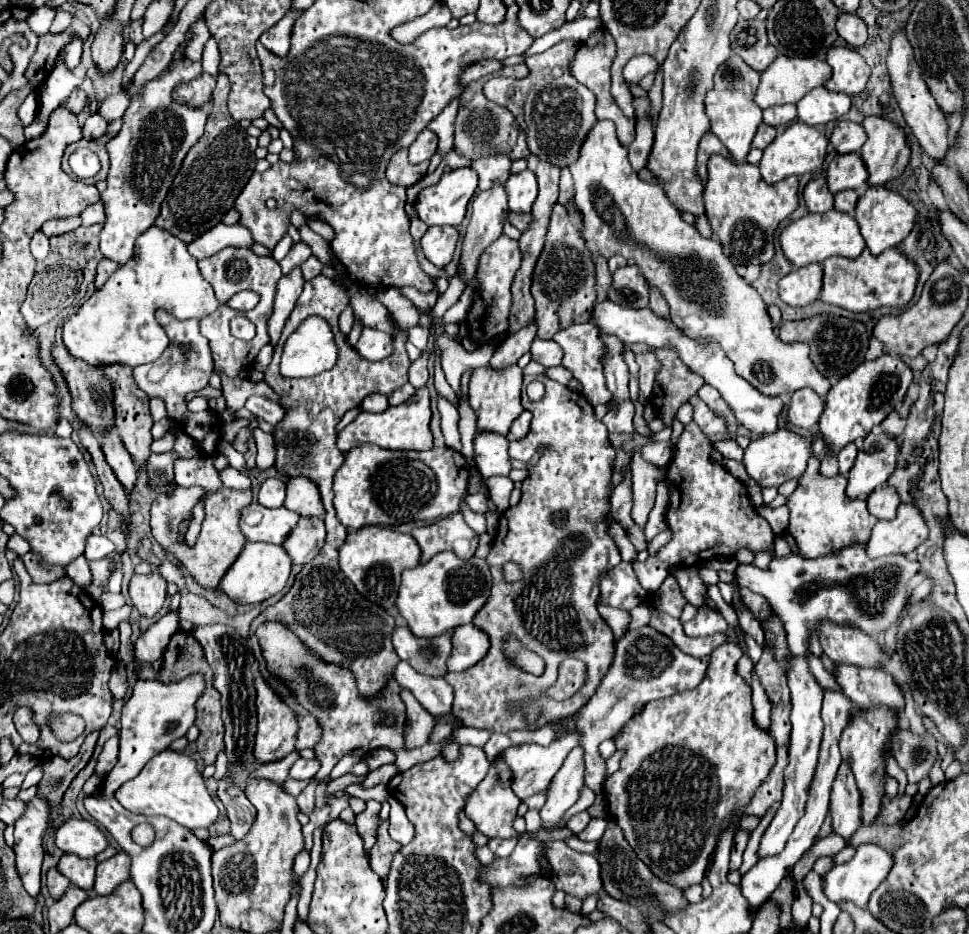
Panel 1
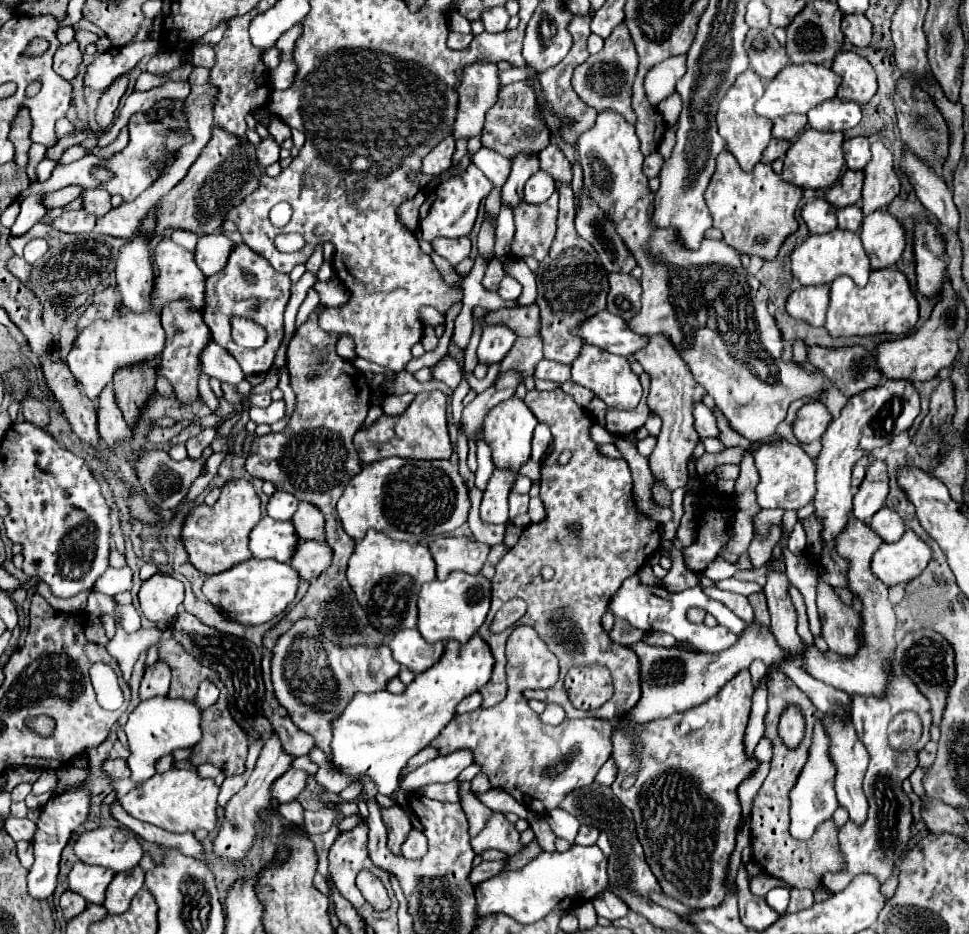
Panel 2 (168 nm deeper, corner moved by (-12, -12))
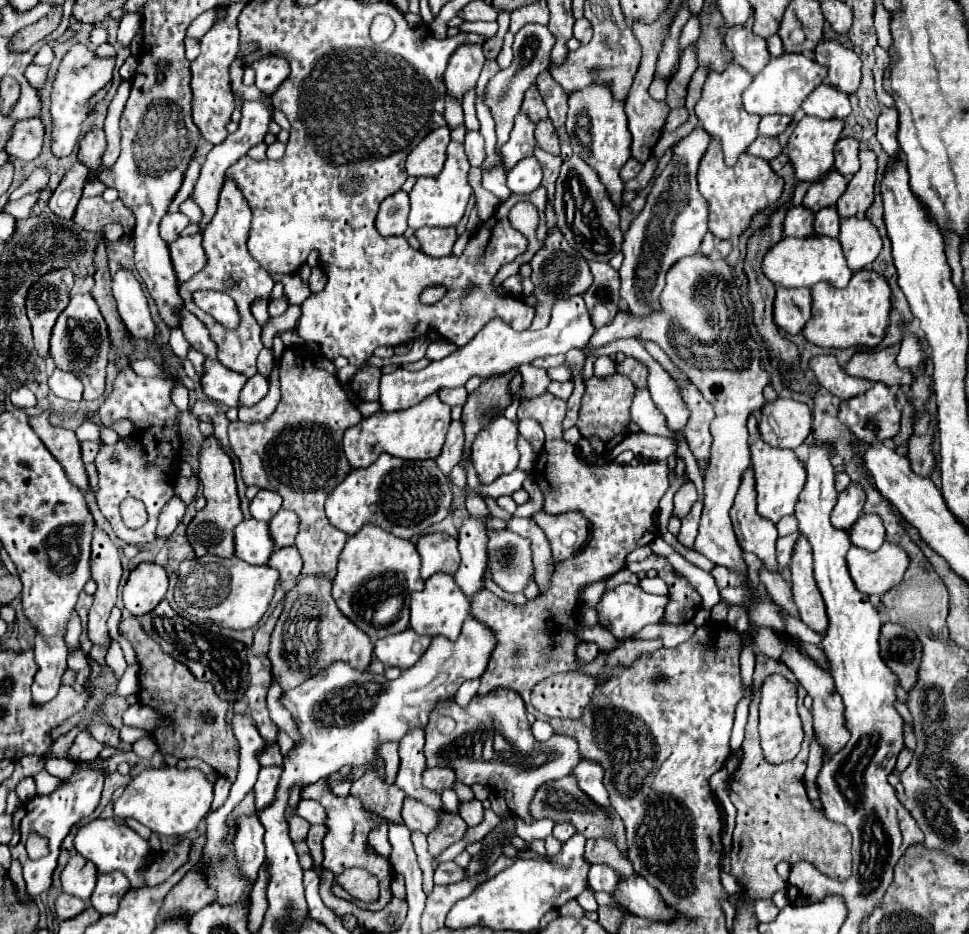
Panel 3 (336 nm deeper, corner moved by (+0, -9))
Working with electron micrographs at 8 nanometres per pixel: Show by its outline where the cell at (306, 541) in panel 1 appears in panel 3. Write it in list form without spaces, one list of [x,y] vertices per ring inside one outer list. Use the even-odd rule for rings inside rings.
[[[284,547],[272,553],[268,565],[280,573],[280,581],[294,581],[302,571],[302,557],[296,547]]]

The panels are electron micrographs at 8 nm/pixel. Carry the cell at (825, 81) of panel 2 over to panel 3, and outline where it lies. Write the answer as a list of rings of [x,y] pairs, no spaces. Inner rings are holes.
[[[784,53],[776,59],[772,59],[750,83],[750,87],[742,93],[742,101],[744,101],[744,109],[748,113],[754,115],[780,114],[780,115],[794,115],[802,101],[824,81],[828,69],[818,65],[816,61],[804,57],[802,53]]]

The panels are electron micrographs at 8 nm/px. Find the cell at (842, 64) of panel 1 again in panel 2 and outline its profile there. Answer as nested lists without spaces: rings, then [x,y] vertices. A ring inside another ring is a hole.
[[[838,52],[832,70],[842,76],[842,84],[838,88],[840,100],[850,100],[862,106],[870,102],[878,90],[874,68],[856,52]]]

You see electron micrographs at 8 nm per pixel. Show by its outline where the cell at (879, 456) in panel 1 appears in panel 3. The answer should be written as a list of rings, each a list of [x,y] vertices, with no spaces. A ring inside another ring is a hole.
[[[848,485],[848,489],[838,495],[838,503],[836,503],[832,517],[830,517],[832,527],[848,531],[856,523],[856,519],[860,517],[864,501],[866,501],[864,491],[858,485]]]

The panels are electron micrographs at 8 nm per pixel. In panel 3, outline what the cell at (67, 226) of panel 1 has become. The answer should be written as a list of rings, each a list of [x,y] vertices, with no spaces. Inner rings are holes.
[[[74,163],[66,175],[62,177],[62,181],[58,183],[58,187],[54,189],[52,197],[50,197],[50,209],[58,215],[58,217],[66,217],[72,219],[74,217],[74,209],[82,197],[82,189],[88,177],[88,169],[82,163]]]

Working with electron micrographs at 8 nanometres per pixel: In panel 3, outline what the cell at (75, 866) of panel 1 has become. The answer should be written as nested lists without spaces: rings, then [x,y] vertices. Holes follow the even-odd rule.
[[[74,855],[62,871],[62,891],[80,897],[82,901],[88,903],[92,889],[96,885],[96,877],[98,871],[92,865],[92,861],[84,859],[82,855]]]

